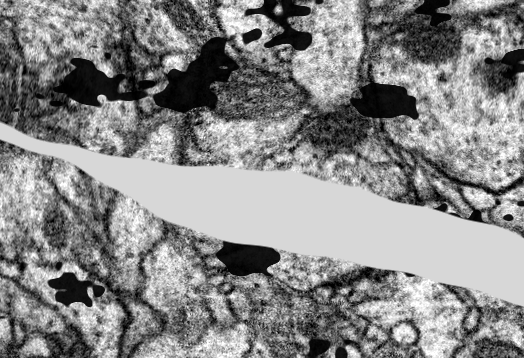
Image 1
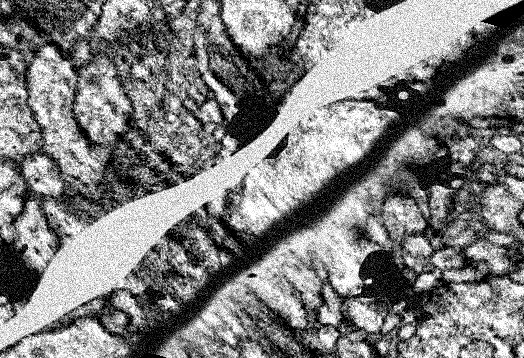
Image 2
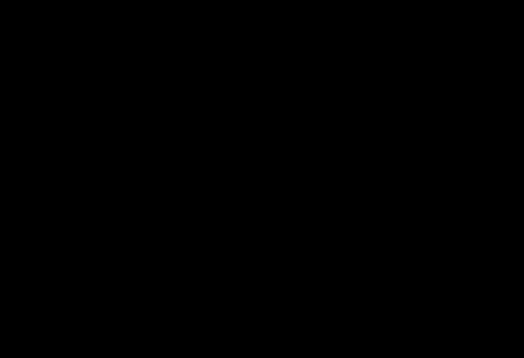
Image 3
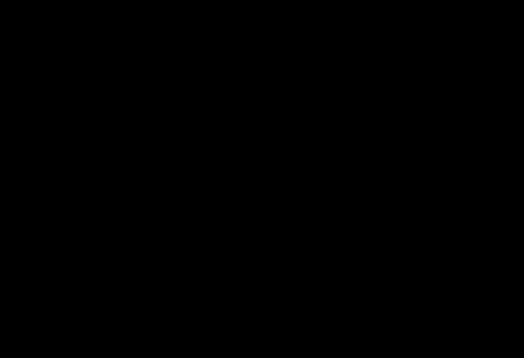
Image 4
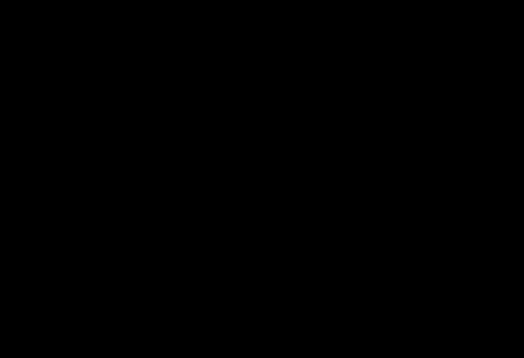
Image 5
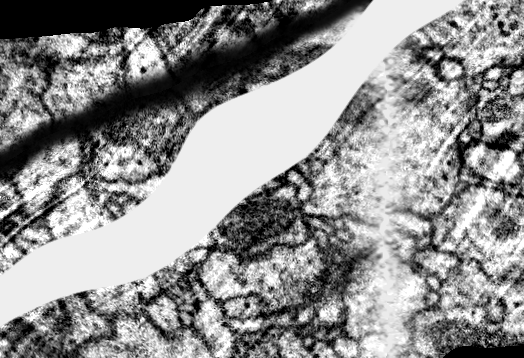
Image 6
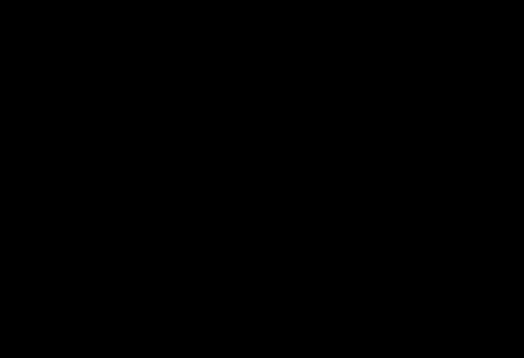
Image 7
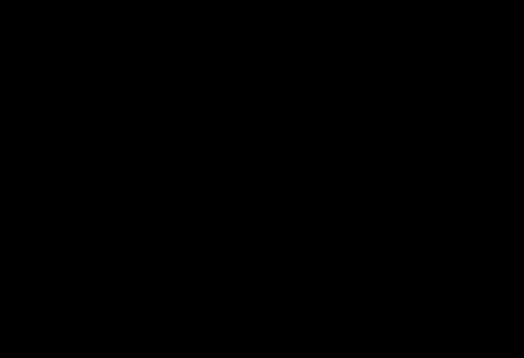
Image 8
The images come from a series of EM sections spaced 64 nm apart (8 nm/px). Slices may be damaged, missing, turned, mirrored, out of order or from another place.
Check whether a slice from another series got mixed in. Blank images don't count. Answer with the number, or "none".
none

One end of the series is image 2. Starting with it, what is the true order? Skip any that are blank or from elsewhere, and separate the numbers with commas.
2, 6, 1

